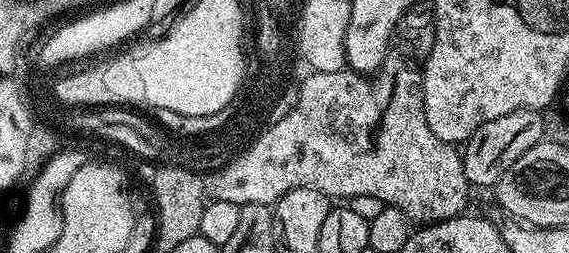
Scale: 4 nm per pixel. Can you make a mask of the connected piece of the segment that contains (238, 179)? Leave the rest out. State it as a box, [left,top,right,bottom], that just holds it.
[219,51,469,226]

